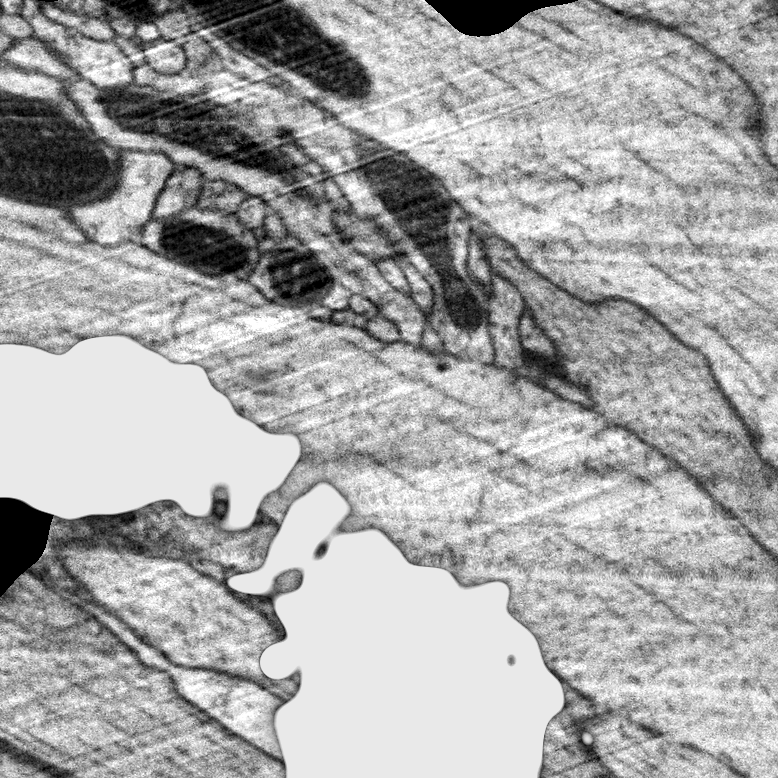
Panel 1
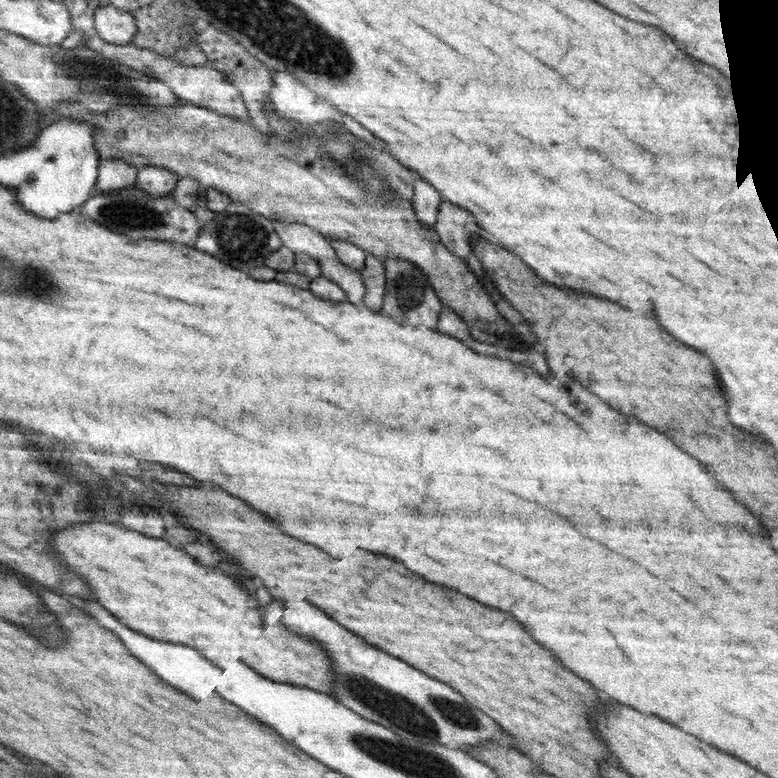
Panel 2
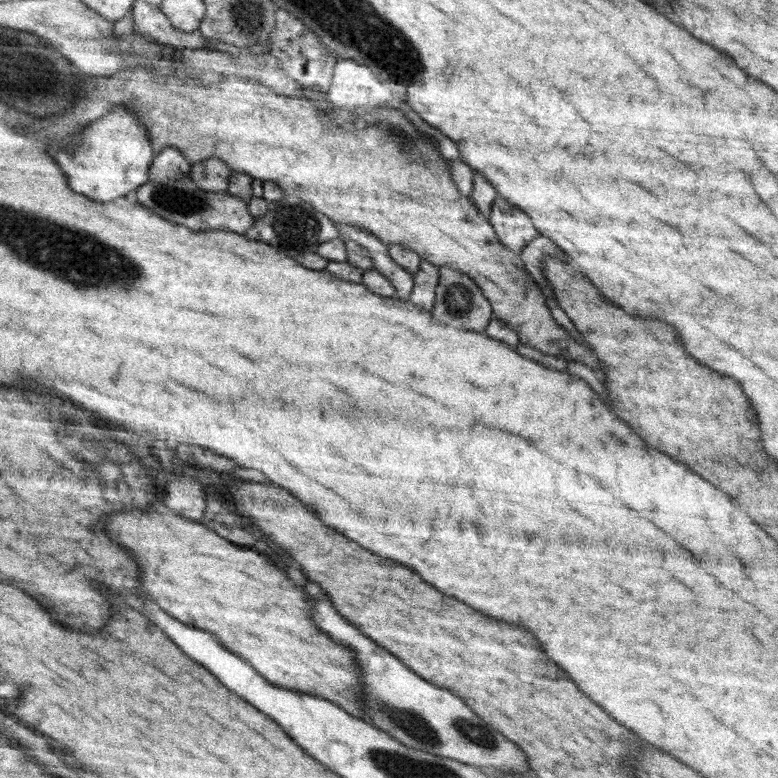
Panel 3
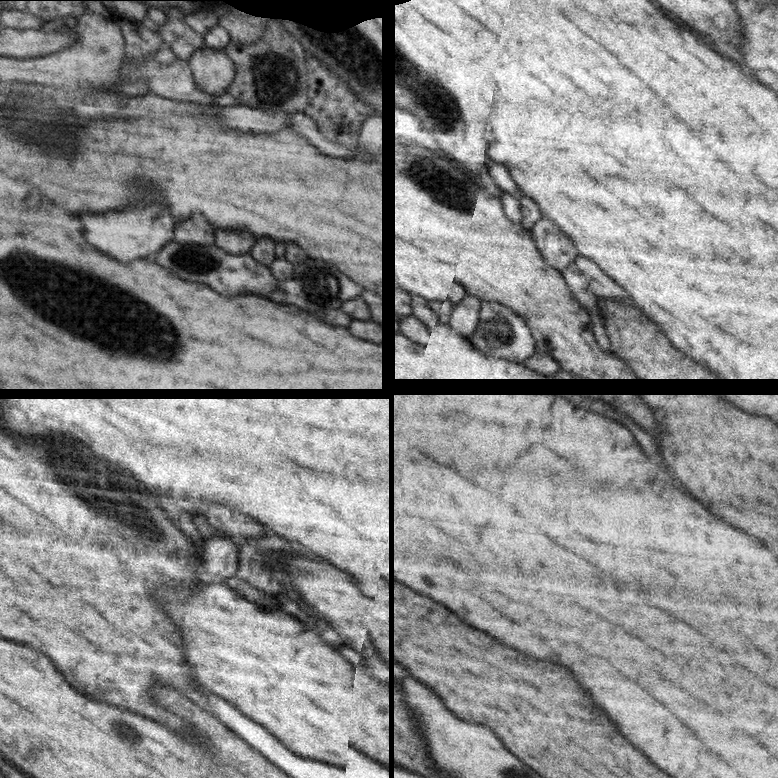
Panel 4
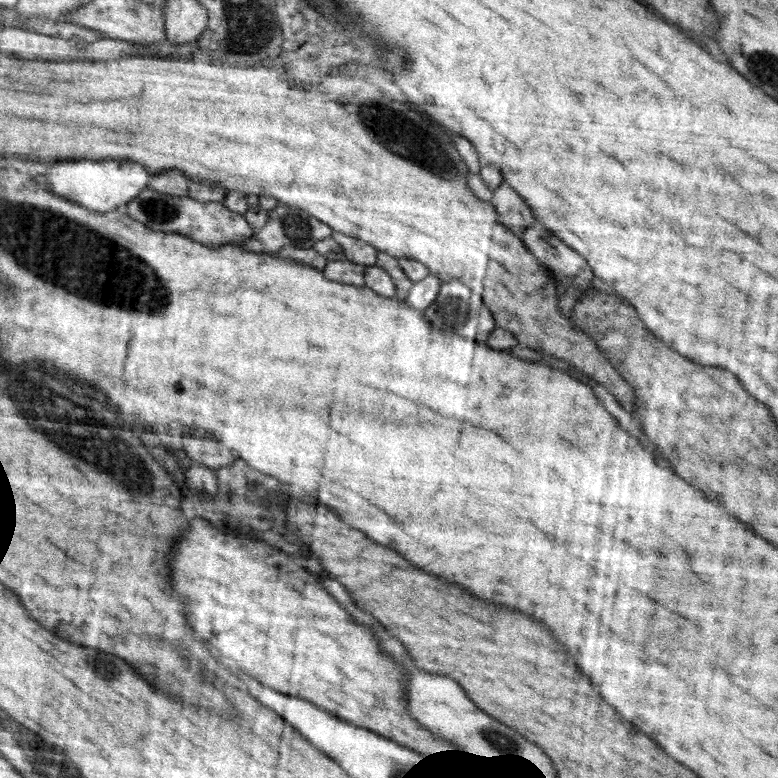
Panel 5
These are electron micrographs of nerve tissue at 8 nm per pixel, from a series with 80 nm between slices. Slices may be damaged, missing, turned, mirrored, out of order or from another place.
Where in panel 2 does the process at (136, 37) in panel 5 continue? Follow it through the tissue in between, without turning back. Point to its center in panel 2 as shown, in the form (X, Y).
(211, 88)

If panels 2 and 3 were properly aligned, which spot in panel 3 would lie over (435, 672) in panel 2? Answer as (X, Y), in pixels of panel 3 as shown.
(445, 686)

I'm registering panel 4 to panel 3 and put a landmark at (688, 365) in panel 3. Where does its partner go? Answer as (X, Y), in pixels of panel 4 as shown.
(727, 410)

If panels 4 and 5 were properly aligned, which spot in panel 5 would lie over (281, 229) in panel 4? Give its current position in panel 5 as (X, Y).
(256, 172)

